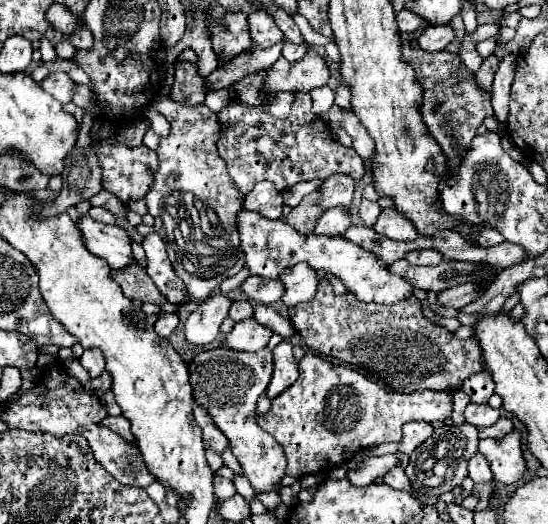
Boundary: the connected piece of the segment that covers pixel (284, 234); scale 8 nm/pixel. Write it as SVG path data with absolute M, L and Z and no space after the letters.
M241 210L239 216L239 236L241 236L241 250L245 252L245 264L253 276L261 276L267 280L277 280L287 266L295 266L299 262L307 262L313 270L325 272L331 276L337 276L343 280L347 290L355 294L361 302L377 302L377 304L395 304L403 298L409 298L417 288L411 286L405 278L399 278L397 274L391 274L387 270L387 264L381 258L375 258L375 254L367 254L361 246L355 246L353 242L337 236L303 236L295 234L295 230L281 222L281 220L269 220L257 212Z

